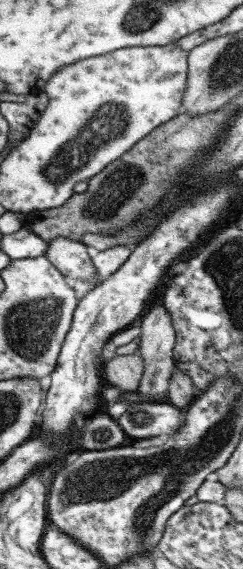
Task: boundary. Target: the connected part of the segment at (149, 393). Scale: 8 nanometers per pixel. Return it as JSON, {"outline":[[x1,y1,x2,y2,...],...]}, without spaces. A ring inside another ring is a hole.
{"outline":[[152,302,145,314,138,320,138,324,141,326,139,352,144,361,144,372,140,385,135,392,143,401,151,401,152,403,157,400,166,401,169,380,171,380,175,368,172,349,176,342,176,333,172,326,170,313,164,304]]}

